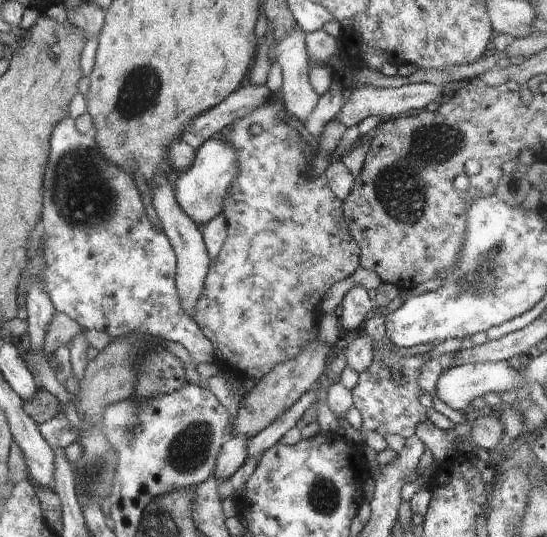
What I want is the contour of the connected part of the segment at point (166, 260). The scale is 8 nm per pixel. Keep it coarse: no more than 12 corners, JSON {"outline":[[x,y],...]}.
{"outline":[[71,117],[44,173],[46,292],[85,330],[182,344],[176,254]]}

